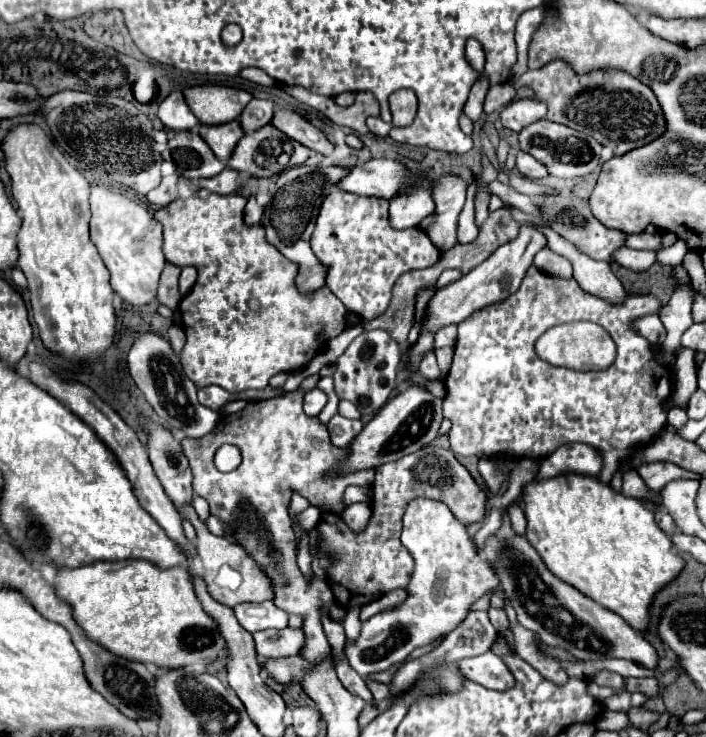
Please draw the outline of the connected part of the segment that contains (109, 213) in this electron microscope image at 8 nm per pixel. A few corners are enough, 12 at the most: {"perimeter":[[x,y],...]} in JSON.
{"perimeter":[[91,187],[91,241],[129,305],[157,297],[161,225]]}

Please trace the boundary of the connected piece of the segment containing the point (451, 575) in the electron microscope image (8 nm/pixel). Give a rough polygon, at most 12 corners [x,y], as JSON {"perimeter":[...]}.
{"perimeter":[[445,503],[407,505],[407,599],[367,619],[375,675],[447,635],[481,597],[481,555]]}

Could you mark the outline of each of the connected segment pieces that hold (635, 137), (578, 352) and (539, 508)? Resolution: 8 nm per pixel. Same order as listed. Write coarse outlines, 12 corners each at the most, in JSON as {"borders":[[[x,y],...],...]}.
{"borders":[[[621,69],[527,71],[547,119],[623,155],[665,133],[653,91]],[[595,323],[545,331],[537,355],[551,365],[601,371],[615,361]],[[523,489],[545,567],[639,633],[685,567],[639,499]]]}

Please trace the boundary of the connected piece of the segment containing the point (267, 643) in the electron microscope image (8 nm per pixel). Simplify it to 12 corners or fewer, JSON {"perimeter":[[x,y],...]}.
{"perimeter":[[301,629],[253,633],[259,657],[291,657],[301,649]]}

